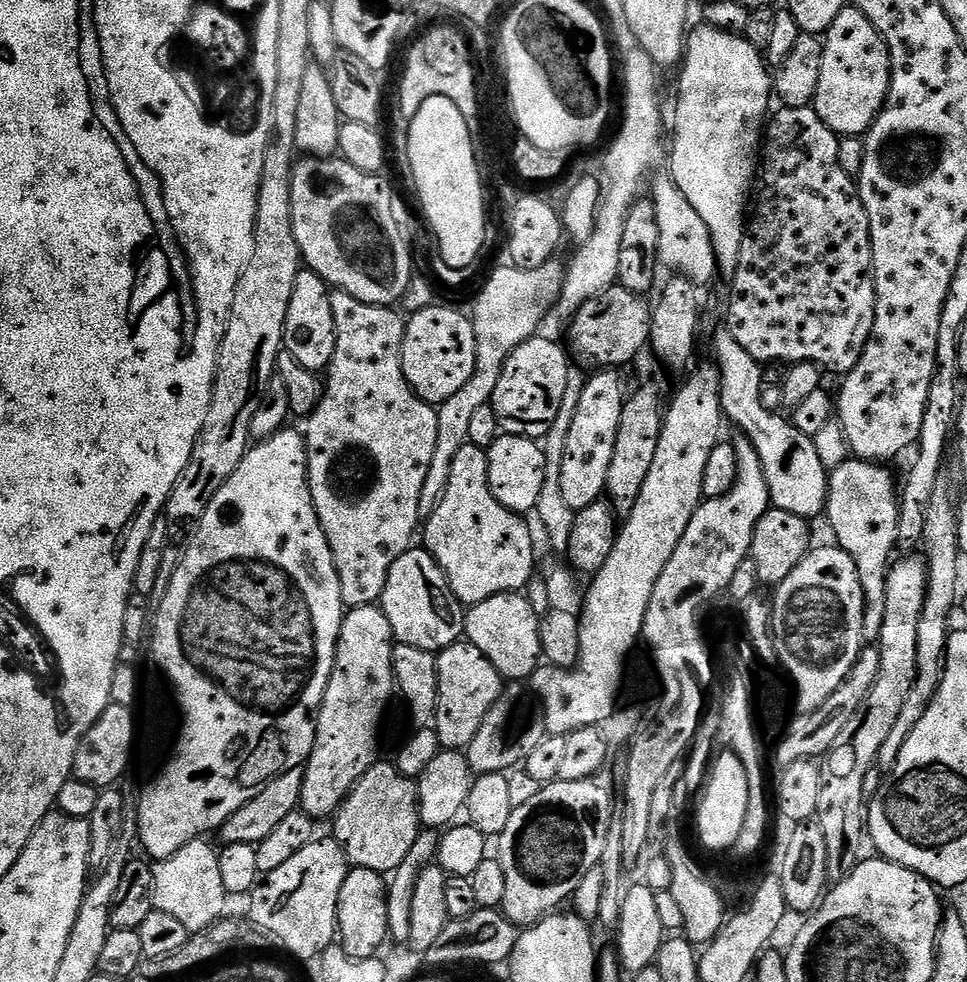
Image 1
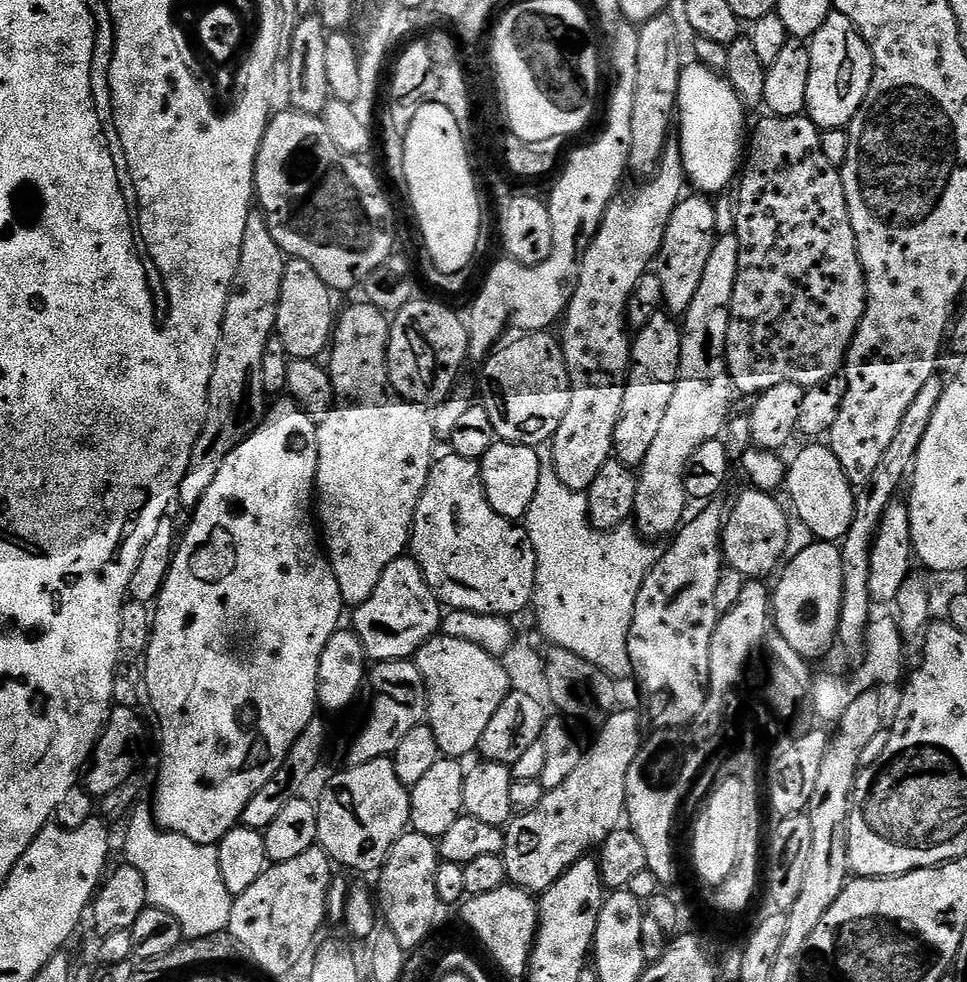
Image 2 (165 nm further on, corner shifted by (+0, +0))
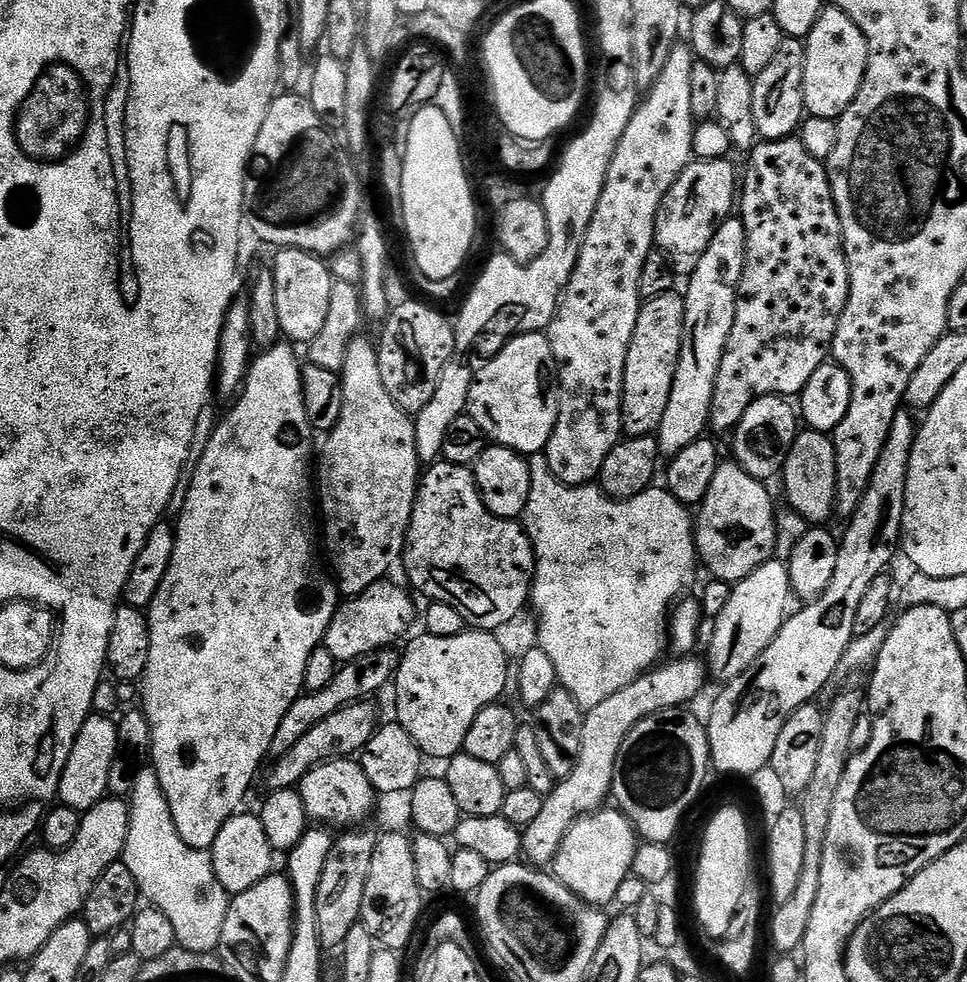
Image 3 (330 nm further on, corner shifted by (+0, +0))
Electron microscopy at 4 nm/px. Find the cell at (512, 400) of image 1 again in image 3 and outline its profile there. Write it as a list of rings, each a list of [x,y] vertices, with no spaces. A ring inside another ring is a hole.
[[[526,332],[523,336],[513,336],[497,356],[481,364],[484,365],[477,370],[476,376],[474,372],[468,385],[467,415],[482,426],[485,437],[493,445],[519,452],[525,458],[543,453],[550,442],[550,434],[554,434],[558,403],[558,388],[554,383],[552,351],[547,335],[544,332]]]

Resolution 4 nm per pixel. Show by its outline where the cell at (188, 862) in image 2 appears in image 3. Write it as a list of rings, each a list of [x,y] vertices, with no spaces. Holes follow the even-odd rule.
[[[145,766],[137,774],[136,781],[134,778],[130,784],[128,833],[122,863],[130,874],[134,874],[141,897],[170,918],[170,926],[174,926],[174,938],[179,947],[195,952],[217,951],[230,893],[221,886],[214,874],[211,851],[191,848],[182,842],[172,821],[166,794],[162,794],[156,769],[151,766]]]

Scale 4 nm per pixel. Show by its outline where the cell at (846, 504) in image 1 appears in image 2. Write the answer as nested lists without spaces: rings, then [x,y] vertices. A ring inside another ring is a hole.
[[[808,442],[786,468],[786,489],[800,520],[820,542],[843,541],[854,522],[857,493],[842,470],[831,447],[824,442]]]

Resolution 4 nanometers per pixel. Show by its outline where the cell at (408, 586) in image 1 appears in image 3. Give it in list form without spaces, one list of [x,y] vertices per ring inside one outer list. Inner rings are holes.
[[[391,579],[371,584],[360,596],[353,596],[337,607],[334,618],[326,630],[322,647],[336,662],[347,662],[362,654],[377,652],[379,648],[395,645],[395,640],[408,628],[412,620],[412,600],[407,587],[391,584]]]

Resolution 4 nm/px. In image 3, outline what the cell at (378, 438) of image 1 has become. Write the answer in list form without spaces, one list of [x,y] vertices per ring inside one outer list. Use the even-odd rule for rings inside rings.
[[[356,334],[348,343],[345,354],[344,367],[340,369],[340,393],[342,394],[342,410],[338,422],[331,432],[323,437],[324,449],[318,452],[318,512],[324,515],[324,544],[328,547],[328,560],[332,563],[331,575],[338,589],[339,595],[344,598],[360,596],[371,584],[377,584],[379,580],[389,575],[392,563],[399,561],[404,555],[404,545],[408,542],[408,527],[412,521],[412,511],[416,505],[416,490],[422,479],[422,461],[416,446],[416,426],[413,417],[403,412],[399,406],[386,394],[386,386],[382,386],[382,374],[378,362],[378,348],[372,344],[363,334]]]

